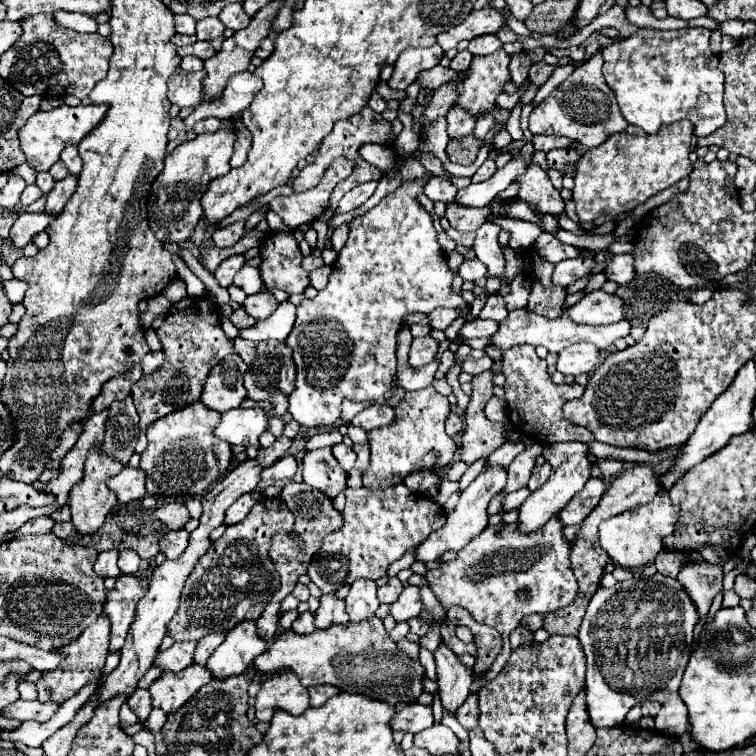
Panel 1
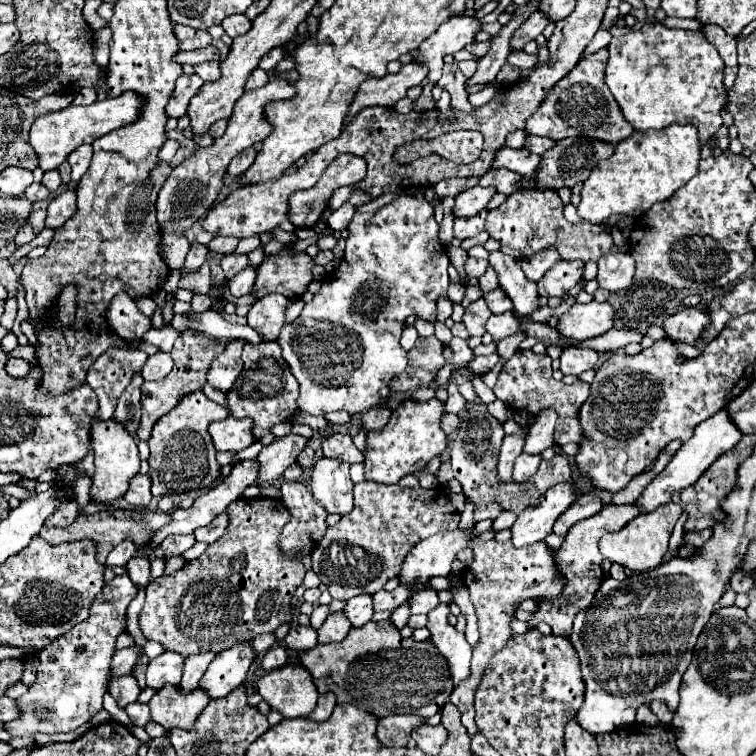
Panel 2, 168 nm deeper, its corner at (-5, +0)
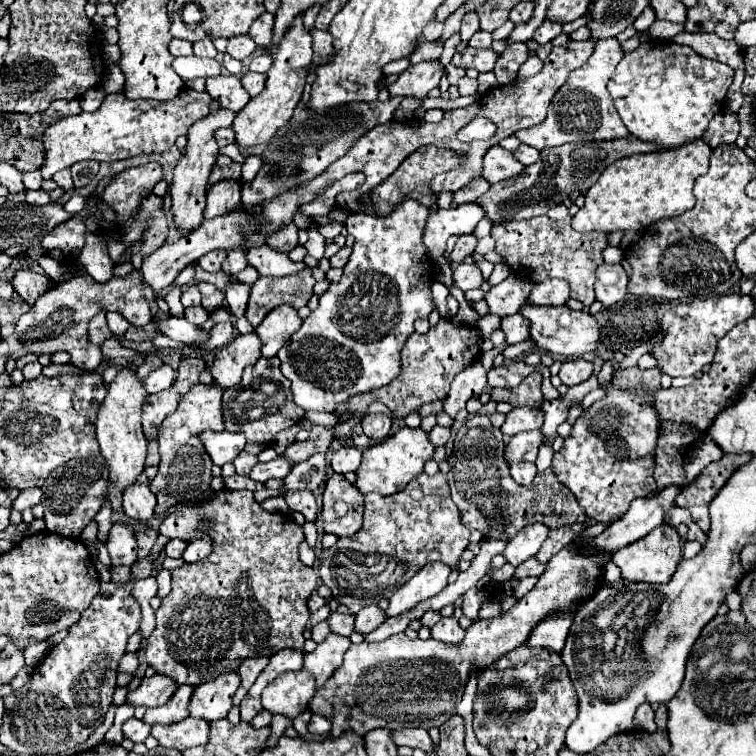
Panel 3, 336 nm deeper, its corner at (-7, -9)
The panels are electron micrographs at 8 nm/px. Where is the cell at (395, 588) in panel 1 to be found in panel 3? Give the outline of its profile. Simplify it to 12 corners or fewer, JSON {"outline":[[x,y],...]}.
{"outline":[[377,605],[355,615],[355,631],[367,635],[385,621]]}

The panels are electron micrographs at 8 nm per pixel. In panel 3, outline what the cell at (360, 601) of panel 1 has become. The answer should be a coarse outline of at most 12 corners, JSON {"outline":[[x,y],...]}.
{"outline":[[331,611],[329,629],[335,635],[353,633],[353,615]]}

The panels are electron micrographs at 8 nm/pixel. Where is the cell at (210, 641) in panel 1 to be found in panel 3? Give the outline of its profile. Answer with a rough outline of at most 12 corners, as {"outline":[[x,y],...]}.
{"outline":[[181,685],[161,707],[147,709],[143,723],[171,725],[187,713],[193,687]]}

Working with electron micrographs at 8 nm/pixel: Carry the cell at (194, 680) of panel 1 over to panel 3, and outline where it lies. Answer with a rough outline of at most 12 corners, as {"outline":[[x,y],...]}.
{"outline":[[187,717],[155,725],[151,735],[165,749],[207,745],[209,723]]}

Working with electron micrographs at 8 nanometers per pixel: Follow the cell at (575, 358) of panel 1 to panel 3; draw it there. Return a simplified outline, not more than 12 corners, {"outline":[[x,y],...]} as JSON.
{"outline":[[567,359],[559,371],[563,385],[579,385],[593,375],[587,359]]}

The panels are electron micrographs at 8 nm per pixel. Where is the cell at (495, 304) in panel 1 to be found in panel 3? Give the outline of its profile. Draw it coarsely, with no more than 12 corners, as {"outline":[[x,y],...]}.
{"outline":[[509,275],[485,295],[491,313],[513,315],[531,281]]}

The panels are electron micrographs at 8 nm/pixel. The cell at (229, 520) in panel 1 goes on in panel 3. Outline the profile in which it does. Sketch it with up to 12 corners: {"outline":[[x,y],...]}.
{"outline":[[191,541],[183,553],[185,563],[197,563],[211,553],[211,541]]}

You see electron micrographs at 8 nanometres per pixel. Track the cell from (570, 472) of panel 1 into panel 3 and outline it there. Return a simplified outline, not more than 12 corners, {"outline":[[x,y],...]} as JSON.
{"outline":[[543,523],[521,529],[503,551],[517,567],[533,557],[549,529]]}

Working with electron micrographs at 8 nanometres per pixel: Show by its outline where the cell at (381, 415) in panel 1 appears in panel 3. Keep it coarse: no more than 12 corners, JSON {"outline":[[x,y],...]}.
{"outline":[[365,415],[363,433],[375,441],[389,437],[387,415]]}

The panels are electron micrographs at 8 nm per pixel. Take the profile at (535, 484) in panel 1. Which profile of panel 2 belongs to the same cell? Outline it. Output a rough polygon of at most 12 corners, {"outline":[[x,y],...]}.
{"outline":[[483,402],[451,440],[455,478],[473,504],[521,514],[547,488],[571,482],[561,454],[529,484],[499,482],[505,432]]}

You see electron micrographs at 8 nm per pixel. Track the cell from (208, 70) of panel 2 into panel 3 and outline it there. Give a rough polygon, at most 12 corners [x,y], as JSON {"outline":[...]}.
{"outline":[[209,77],[207,93],[239,113],[249,93],[237,77]]}

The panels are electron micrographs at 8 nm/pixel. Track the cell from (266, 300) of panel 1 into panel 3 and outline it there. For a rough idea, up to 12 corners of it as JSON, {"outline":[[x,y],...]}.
{"outline":[[275,307],[255,329],[263,357],[275,357],[303,319]]}

